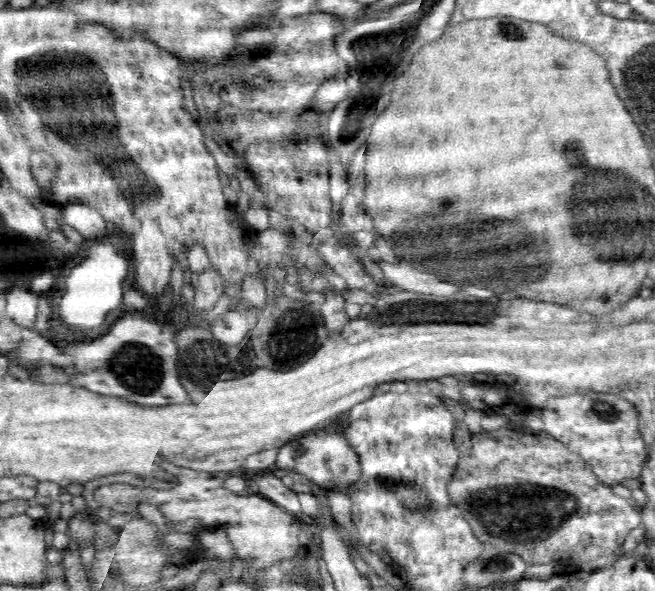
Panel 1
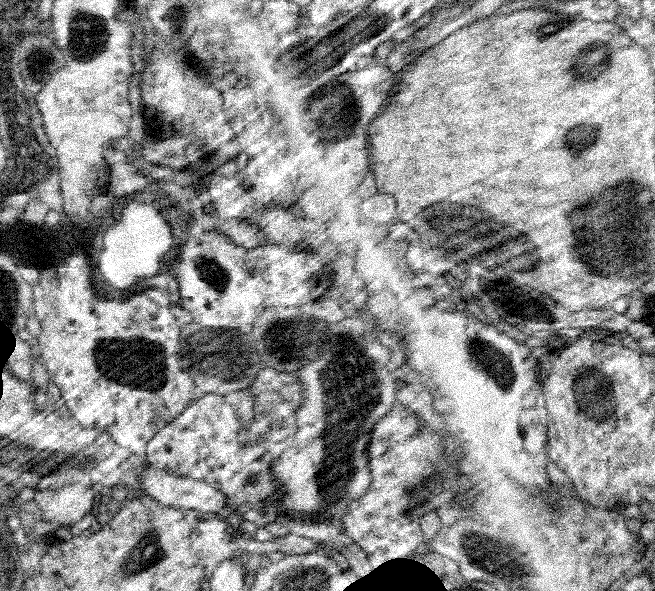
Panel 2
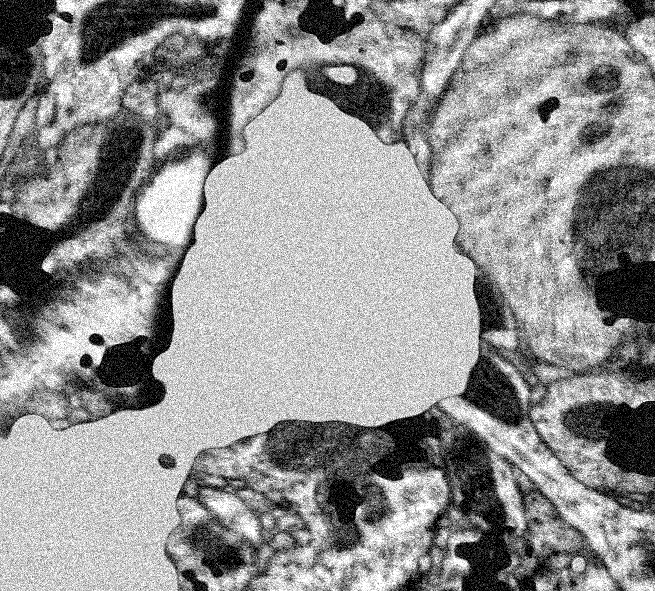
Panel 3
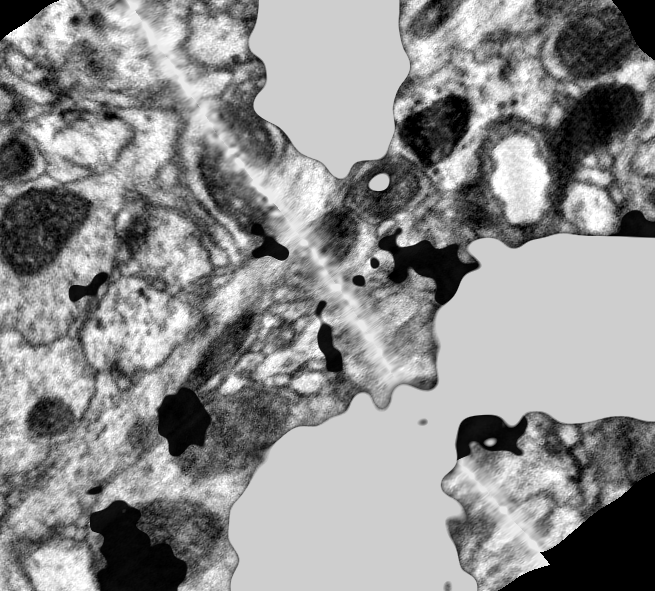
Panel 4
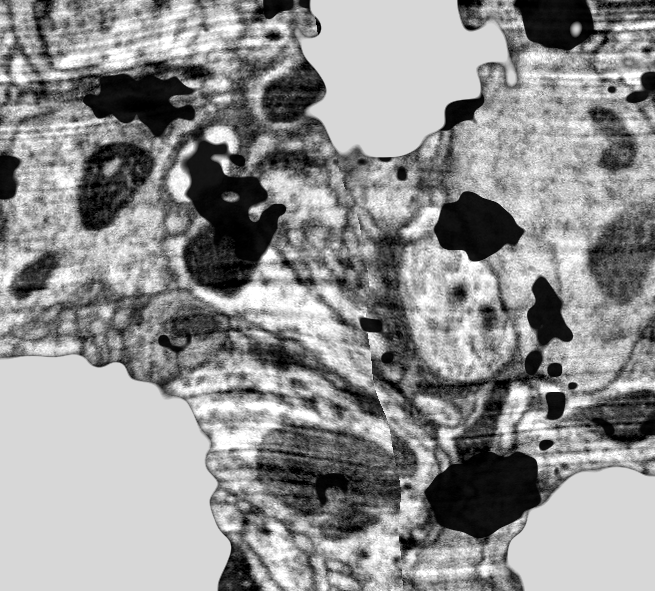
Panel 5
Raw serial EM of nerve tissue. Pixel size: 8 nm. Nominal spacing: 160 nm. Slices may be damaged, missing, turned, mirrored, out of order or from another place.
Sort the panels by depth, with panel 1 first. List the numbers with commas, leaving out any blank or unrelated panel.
1, 4, 2, 3, 5

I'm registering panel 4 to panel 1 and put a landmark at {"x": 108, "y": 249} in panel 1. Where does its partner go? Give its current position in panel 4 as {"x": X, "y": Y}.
{"x": 533, "y": 197}

